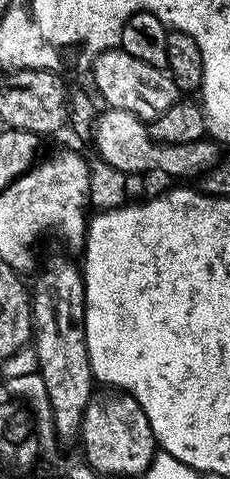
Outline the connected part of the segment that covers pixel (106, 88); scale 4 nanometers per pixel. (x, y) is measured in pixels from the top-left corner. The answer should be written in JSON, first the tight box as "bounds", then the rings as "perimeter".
{"bounds":[89,49,181,121],"perimeter":[[[121,49],[101,52],[91,66],[89,78],[95,82],[108,108],[125,109],[144,121],[161,117],[165,109],[169,109],[181,98],[179,86],[171,80],[164,68],[145,65],[145,61],[137,61],[137,57],[129,57],[129,53]]]}

